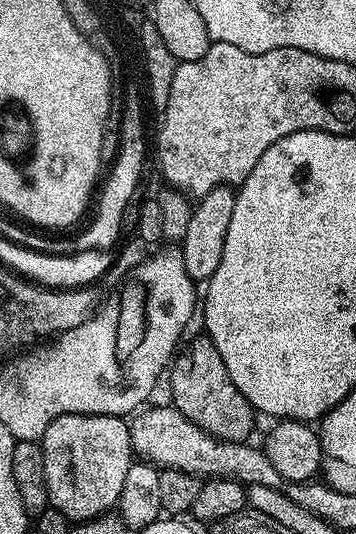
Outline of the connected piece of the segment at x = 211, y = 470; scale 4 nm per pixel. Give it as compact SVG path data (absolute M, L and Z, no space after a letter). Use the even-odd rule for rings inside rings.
M166 403L159 409L146 407L129 422L130 448L141 460L157 465L159 470L179 469L199 479L230 477L246 485L264 483L264 487L279 487L283 484L276 467L268 463L266 454L261 448L250 446L241 441L222 441L211 433L205 433L196 423L175 409L173 404Z

